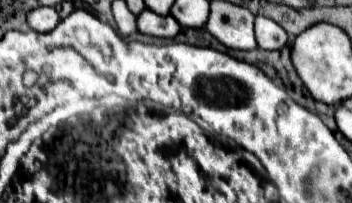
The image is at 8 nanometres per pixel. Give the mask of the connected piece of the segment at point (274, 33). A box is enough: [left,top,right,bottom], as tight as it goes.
[256,16,290,50]

